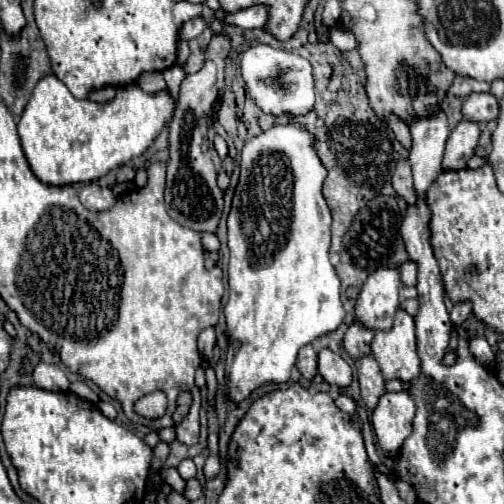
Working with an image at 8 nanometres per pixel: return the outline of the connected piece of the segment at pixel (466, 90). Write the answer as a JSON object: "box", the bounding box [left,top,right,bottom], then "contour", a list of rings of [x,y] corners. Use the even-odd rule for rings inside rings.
{"box":[449,77,491,97],"contour":[[[455,77],[453,87],[449,89],[449,95],[457,95],[457,97],[467,97],[473,91],[489,91],[491,85],[471,79],[471,77]]]}

